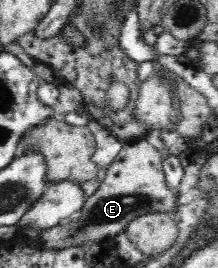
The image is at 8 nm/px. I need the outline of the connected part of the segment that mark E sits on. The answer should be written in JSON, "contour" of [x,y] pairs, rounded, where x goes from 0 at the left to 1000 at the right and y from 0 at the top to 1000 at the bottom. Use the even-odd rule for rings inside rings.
{"contour":[[[661,515],[564,530],[564,541],[550,571],[491,619],[491,649],[454,701],[399,739],[376,787],[312,817],[303,836],[266,836],[188,862],[183,881],[202,896],[202,914],[303,925],[385,899],[459,907],[495,884],[564,881],[587,836],[624,813],[679,799],[794,802],[821,791],[821,720],[807,705],[771,698],[725,563]]]}

